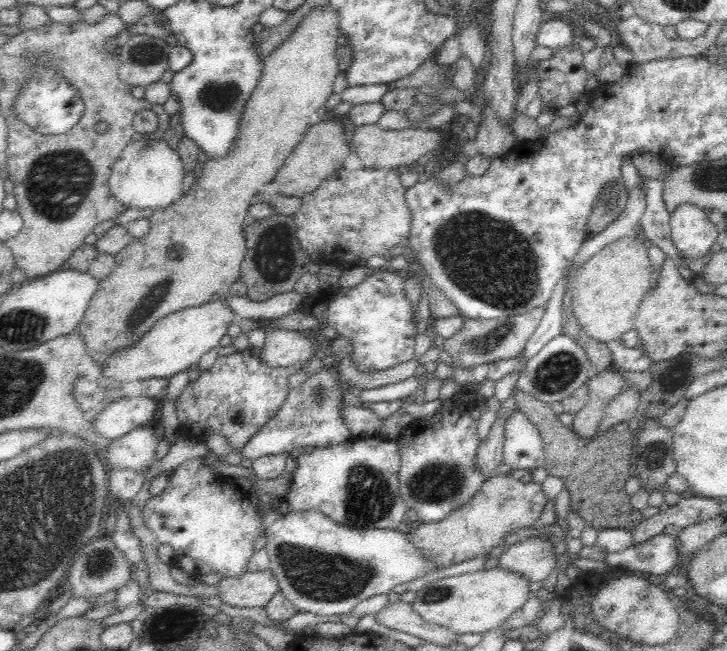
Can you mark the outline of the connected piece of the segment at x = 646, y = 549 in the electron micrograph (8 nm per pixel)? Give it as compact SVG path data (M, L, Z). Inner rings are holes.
M660 533L620 552L607 553L605 561L610 567L624 567L656 576L665 575L679 567L678 539Z

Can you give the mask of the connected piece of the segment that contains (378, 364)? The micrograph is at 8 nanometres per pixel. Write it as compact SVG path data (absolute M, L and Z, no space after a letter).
M388 267L370 271L362 282L340 288L327 308L329 326L336 329L336 336L343 336L352 343L351 360L362 372L378 372L414 358L414 316L412 306L404 295L405 272Z

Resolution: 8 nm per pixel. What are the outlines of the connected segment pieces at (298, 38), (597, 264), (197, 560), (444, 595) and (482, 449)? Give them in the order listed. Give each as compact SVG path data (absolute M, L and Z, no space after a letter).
M330 4L316 6L302 18L302 22L282 44L263 58L265 63L262 74L244 107L238 140L234 141L234 148L228 152L228 156L208 160L204 164L202 177L195 182L190 192L166 208L153 211L149 217L149 233L144 238L134 239L113 256L114 269L98 283L85 315L76 328L84 337L87 354L99 367L116 350L140 340L144 332L160 318L223 298L229 293L232 283L239 280L240 266L246 255L242 220L248 206L254 203L257 189L272 182L276 173L282 169L286 158L312 125L316 112L334 93L333 84L341 72L336 53L343 38L339 20L339 14Z
M640 235L608 244L578 270L570 284L572 313L591 342L606 344L620 340L622 334L635 328L634 320L640 303L650 290L652 274L648 245Z
M195 458L180 464L170 472L167 485L160 496L152 497L142 504L144 524L154 533L159 544L168 544L174 550L172 563L191 576L218 573L222 578L239 577L247 570L250 557L254 554L254 541L262 529L262 519L251 503L251 497L242 491L235 479L212 471Z
M500 567L473 570L471 574L460 574L437 579L416 591L412 609L427 624L436 624L454 632L456 635L479 634L500 627L516 610L522 608L530 596L529 580L521 574Z
M506 415L500 416L495 420L489 434L482 440L476 448L476 458L474 467L482 473L484 480L496 475L497 466L503 462L504 444L504 424Z

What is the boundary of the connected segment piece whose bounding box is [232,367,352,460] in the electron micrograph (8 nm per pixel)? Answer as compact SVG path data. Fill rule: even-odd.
M325 367L319 372L308 374L307 379L299 386L289 391L284 405L278 412L264 425L256 434L248 438L248 442L242 448L232 448L240 457L247 459L255 459L266 455L288 455L291 450L299 446L332 446L334 444L342 444L352 438L351 431L348 426L342 421L340 413L338 413L338 406L342 406L342 384L340 381L340 374L334 367L328 371Z

